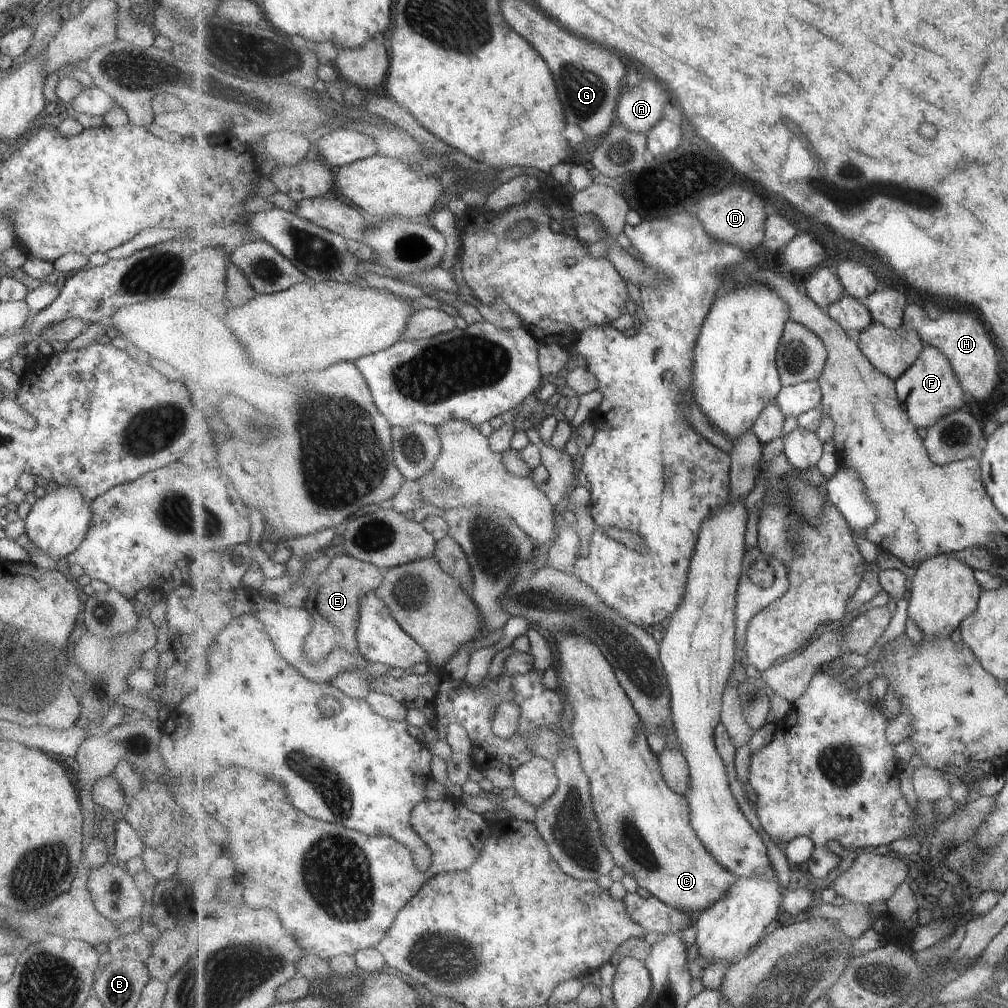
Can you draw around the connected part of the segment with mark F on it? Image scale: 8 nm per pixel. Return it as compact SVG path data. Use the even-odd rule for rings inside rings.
M924 346L917 362L895 382L899 401L905 404L906 412L917 429L935 426L945 416L954 414L957 410L962 410L967 406L964 387L961 386L952 363L941 350L933 346Z

